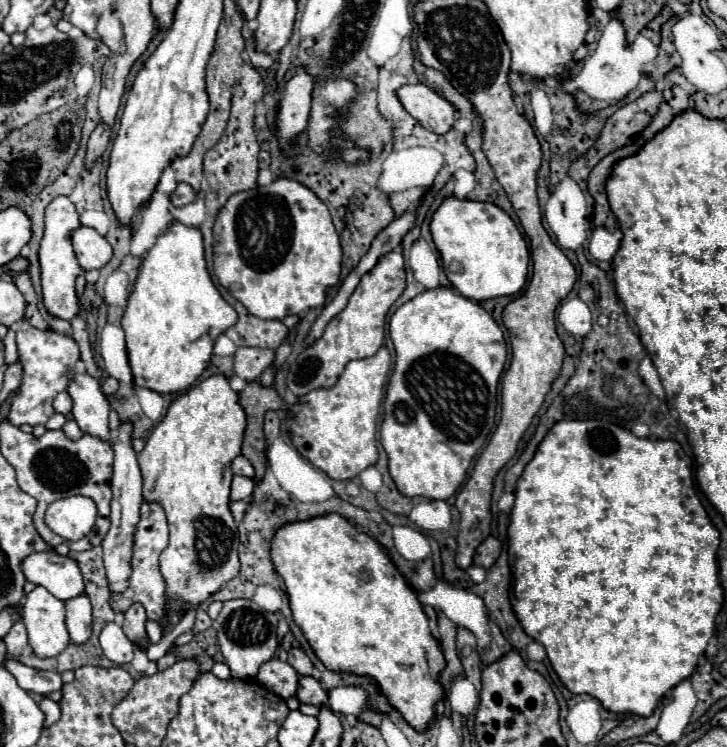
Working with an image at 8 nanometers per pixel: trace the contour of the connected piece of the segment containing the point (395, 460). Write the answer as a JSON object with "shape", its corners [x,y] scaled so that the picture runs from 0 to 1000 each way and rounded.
{"shape":[[[602,383],[594,388],[583,388],[580,394],[575,394],[572,399],[561,402],[558,407],[553,407],[536,426],[534,434],[536,442],[536,452],[542,458],[545,466],[545,485],[542,485],[542,498],[536,503],[534,511],[534,522],[531,522],[531,535],[528,535],[528,562],[523,570],[523,592],[534,608],[534,629],[536,637],[542,640],[547,656],[556,664],[583,664],[583,667],[594,667],[594,669],[616,669],[619,664],[627,661],[627,656],[635,651],[644,627],[649,624],[652,610],[657,608],[657,602],[666,597],[677,570],[680,570],[680,552],[682,552],[682,525],[685,525],[685,509],[688,501],[693,495],[693,485],[699,477],[696,469],[696,458],[693,458],[693,447],[685,439],[685,434],[680,431],[680,426],[652,402],[638,399],[635,394],[630,394],[622,383]]]}

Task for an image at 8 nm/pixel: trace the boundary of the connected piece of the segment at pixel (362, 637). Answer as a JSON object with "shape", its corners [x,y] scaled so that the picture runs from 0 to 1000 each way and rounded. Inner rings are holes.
{"shape":[[[451,688],[385,707],[374,723],[374,752],[393,782],[404,833],[415,841],[440,886],[459,900],[509,905],[536,945],[545,948],[569,977],[589,977],[600,961],[602,940],[613,932],[605,913],[613,884],[605,862],[591,846],[589,825],[583,822],[572,793],[534,750],[520,726],[506,715],[492,712],[470,691]]]}

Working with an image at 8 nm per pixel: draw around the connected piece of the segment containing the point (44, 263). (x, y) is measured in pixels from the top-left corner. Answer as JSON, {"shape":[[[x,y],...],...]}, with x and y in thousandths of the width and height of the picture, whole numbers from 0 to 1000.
{"shape":[[[77,262],[66,276],[63,276],[63,305],[61,305],[61,319],[55,324],[55,356],[58,356],[58,394],[61,394],[61,410],[69,420],[99,428],[105,420],[110,420],[107,412],[107,399],[102,391],[102,375],[113,364],[102,335],[99,335],[99,311],[110,305],[107,284],[105,276],[96,270],[94,262]]]}

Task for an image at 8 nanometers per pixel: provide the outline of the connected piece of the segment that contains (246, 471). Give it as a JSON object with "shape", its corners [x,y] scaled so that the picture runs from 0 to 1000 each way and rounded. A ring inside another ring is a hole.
{"shape":[[[327,610],[327,613],[319,618],[319,632],[322,632],[322,635],[330,635],[330,637],[338,637],[338,640],[349,640],[349,627],[347,627],[347,621],[341,618],[341,613],[336,613],[336,610]]]}

